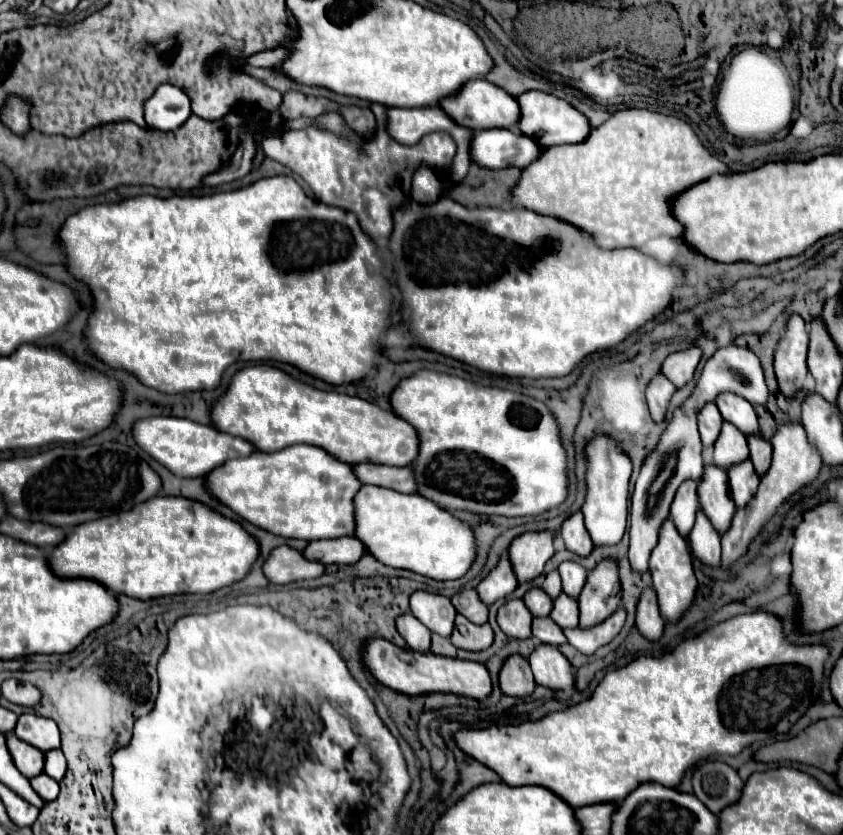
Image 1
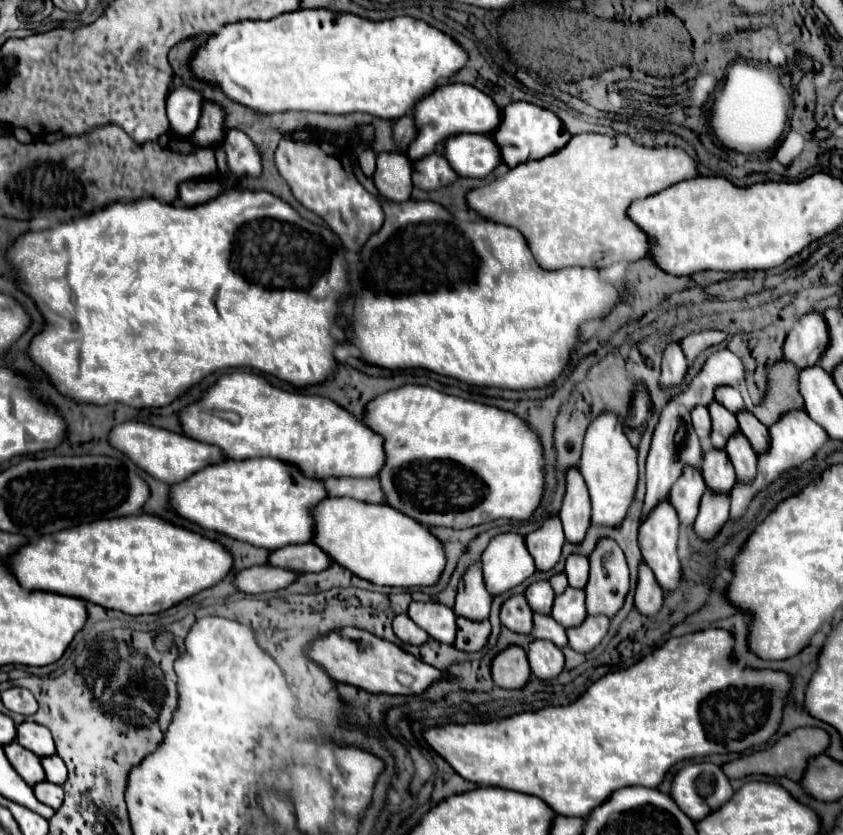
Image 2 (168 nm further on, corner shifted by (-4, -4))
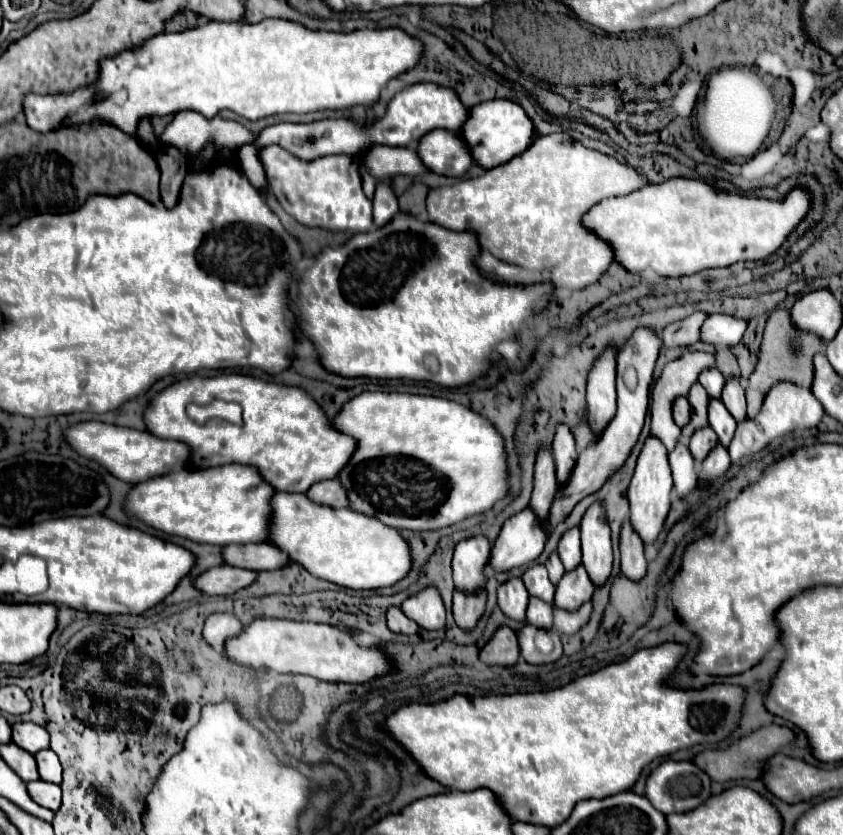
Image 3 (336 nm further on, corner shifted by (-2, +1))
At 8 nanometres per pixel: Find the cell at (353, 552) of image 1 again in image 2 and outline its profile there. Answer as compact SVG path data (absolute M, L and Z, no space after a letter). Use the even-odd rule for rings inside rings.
M309 542L309 544L295 544L295 546L273 550L269 564L281 566L293 572L321 572L329 568L329 564L333 564L333 558L325 550Z

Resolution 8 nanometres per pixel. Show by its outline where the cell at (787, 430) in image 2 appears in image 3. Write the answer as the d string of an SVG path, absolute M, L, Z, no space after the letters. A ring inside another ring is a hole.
M775 383L769 393L765 395L763 407L759 411L759 415L743 419L737 423L737 431L735 431L735 439L731 441L729 447L729 455L733 463L739 463L745 455L753 455L757 451L761 451L769 441L773 441L775 437L781 437L785 433L791 433L795 427L815 427L821 417L823 417L823 407L821 403L815 399L815 395L809 389L801 389L793 383Z

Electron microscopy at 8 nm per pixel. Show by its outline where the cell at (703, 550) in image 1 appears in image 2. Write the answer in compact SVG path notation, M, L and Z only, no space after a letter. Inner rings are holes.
M707 490L701 498L699 516L693 526L695 534L705 542L713 542L727 520L729 520L729 496L713 494Z

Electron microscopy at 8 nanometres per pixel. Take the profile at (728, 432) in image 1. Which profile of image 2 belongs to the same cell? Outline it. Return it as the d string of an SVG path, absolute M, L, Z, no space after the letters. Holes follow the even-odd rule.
M711 402L709 406L709 412L711 412L711 420L713 420L713 432L711 432L711 442L717 450L723 450L725 444L729 442L731 436L735 436L739 430L739 424L737 424L737 418L735 414L731 414L729 410L721 408L721 404L717 402Z

